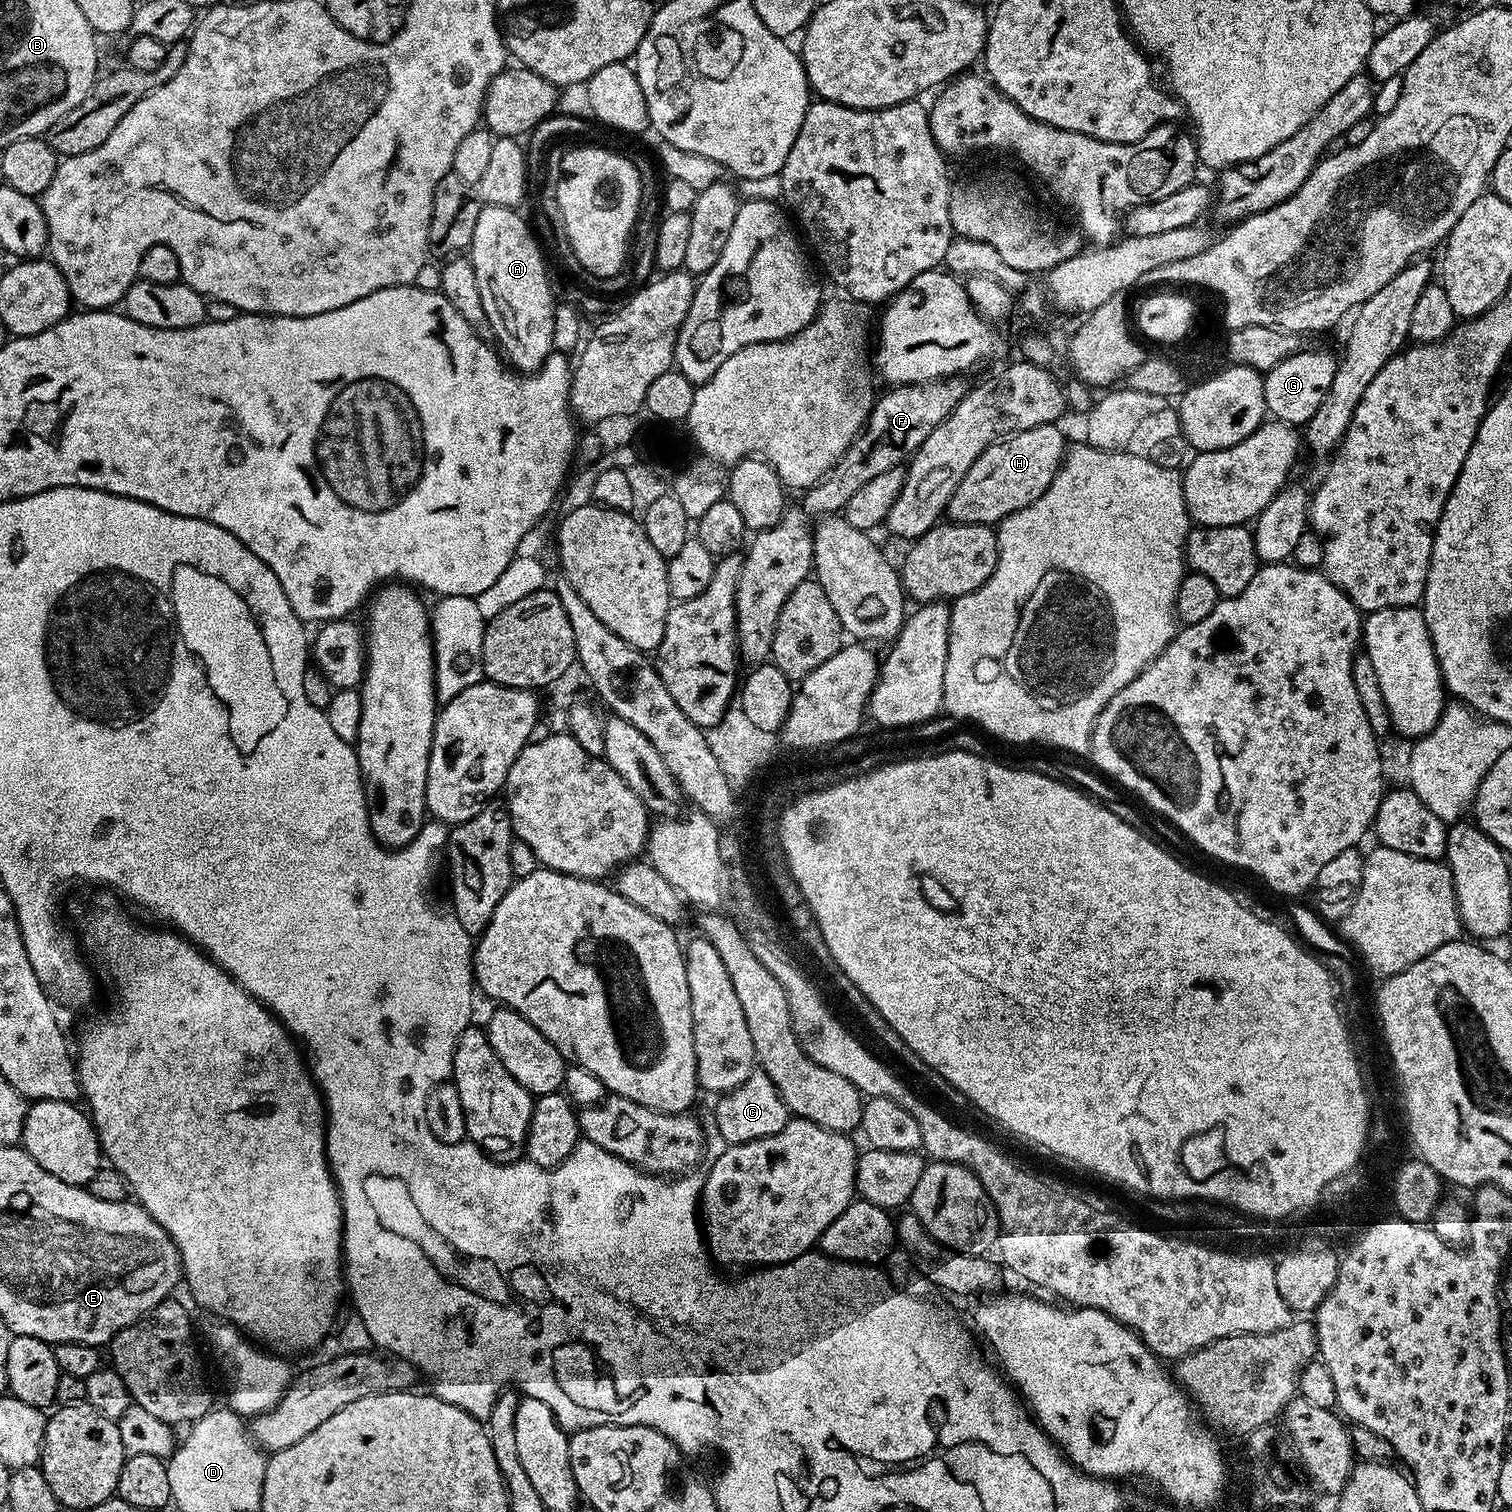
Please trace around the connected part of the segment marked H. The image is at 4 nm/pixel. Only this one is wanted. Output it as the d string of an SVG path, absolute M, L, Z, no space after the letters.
M1059 423L1034 426L1034 430L1022 430L1005 436L997 444L991 444L966 470L966 478L958 482L946 509L947 515L958 524L999 525L1010 514L1033 504L1054 482L1064 460L1066 443Z

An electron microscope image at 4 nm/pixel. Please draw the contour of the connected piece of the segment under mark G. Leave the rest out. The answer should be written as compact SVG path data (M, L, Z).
M1320 348L1299 350L1292 356L1278 362L1264 376L1264 407L1273 421L1289 426L1303 426L1310 418L1314 418L1314 410L1322 406L1322 398L1326 398L1326 390L1330 390L1330 382L1336 373L1338 360L1334 355L1323 352Z

